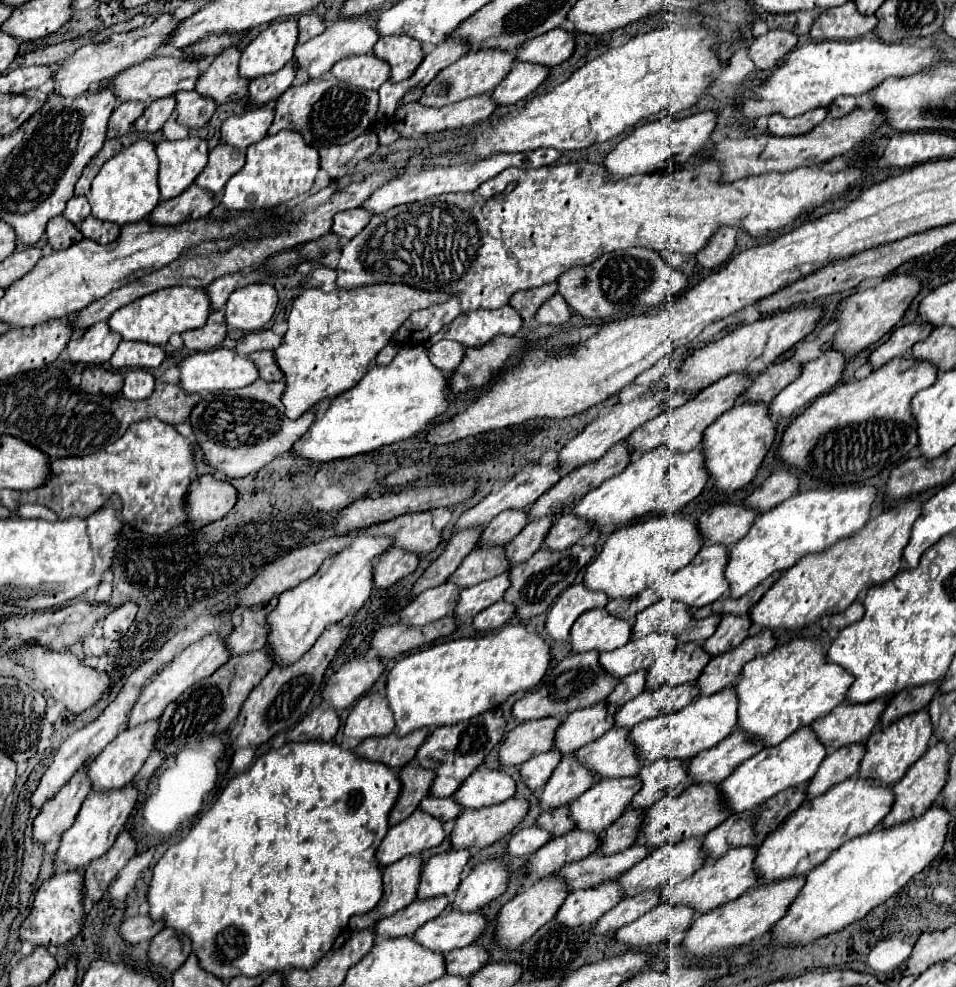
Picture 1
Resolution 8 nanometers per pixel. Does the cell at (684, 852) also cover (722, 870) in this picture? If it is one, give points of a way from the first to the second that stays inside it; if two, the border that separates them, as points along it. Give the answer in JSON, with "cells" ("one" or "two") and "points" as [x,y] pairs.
{"cells":"two","points":[[662,888],[665,885],[676,885],[681,881],[687,880],[708,860]]}

